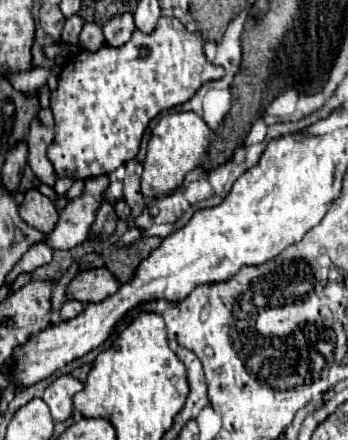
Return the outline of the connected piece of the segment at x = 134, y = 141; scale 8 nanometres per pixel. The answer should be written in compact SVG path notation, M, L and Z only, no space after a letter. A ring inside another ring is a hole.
M161 16L155 30L151 34L143 34L141 30L133 32L133 38L115 48L103 44L97 52L89 52L79 48L77 54L67 58L63 66L57 88L51 92L51 110L55 116L55 138L47 148L47 158L51 160L57 176L69 176L73 180L97 178L101 174L109 174L115 168L123 166L127 160L135 158L139 152L141 136L153 116L161 110L173 108L177 104L187 102L203 82L223 78L225 70L221 66L211 64L203 54L203 38L199 32L189 32L177 18ZM145 44L149 48L147 58L137 58L137 48Z

